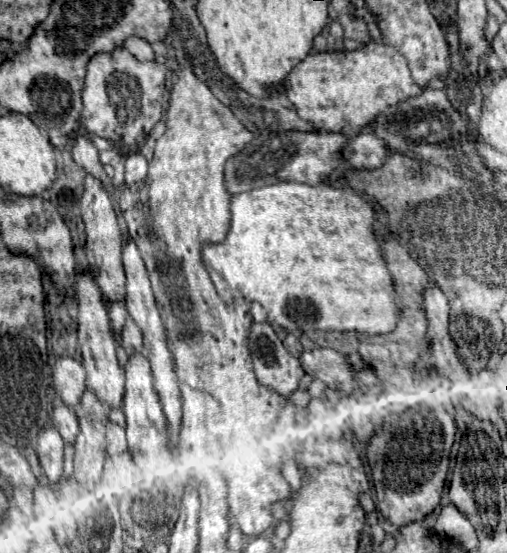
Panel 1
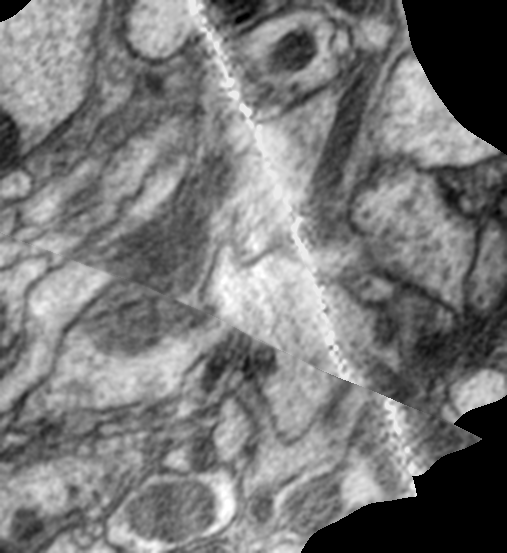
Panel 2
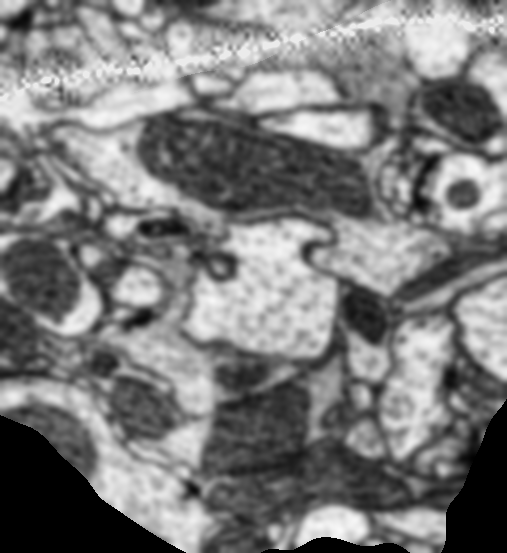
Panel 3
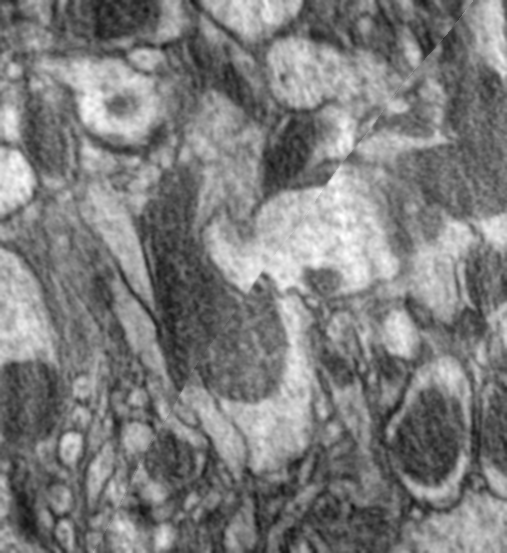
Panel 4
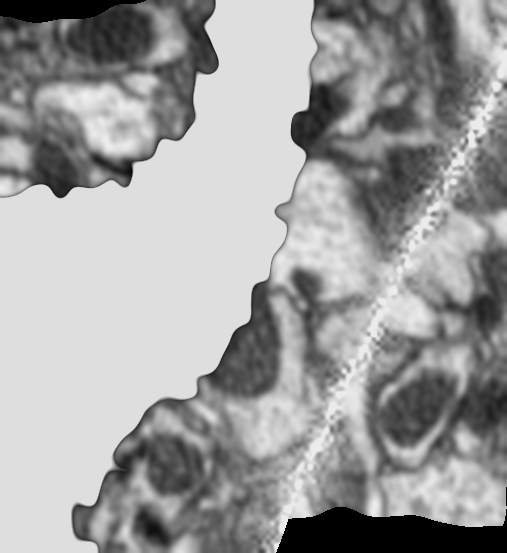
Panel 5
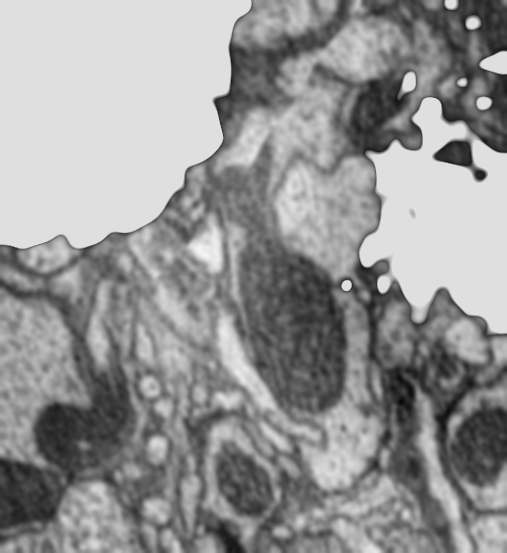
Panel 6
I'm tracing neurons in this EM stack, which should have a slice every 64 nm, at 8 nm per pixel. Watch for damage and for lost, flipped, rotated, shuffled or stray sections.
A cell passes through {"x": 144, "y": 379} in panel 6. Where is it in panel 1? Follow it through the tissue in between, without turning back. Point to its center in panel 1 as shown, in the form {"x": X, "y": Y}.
{"x": 70, "y": 376}

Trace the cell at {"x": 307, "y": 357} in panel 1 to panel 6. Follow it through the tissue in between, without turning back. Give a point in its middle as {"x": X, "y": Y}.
{"x": 465, "y": 339}

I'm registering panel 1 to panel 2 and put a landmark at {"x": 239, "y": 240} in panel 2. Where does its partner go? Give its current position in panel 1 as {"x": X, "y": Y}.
{"x": 200, "y": 218}

